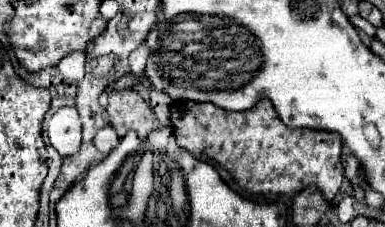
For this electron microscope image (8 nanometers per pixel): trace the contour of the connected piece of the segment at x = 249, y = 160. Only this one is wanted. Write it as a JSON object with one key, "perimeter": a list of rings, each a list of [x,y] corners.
{"perimeter":[[[177,100],[171,104],[175,140],[193,156],[207,154],[231,172],[237,184],[253,194],[285,194],[293,198],[307,186],[317,186],[327,202],[333,202],[341,180],[341,136],[327,130],[291,130],[275,112],[271,100],[259,100],[251,110],[231,112],[211,102]]]}

